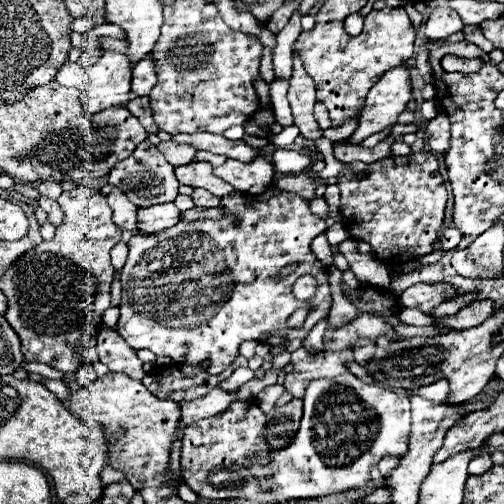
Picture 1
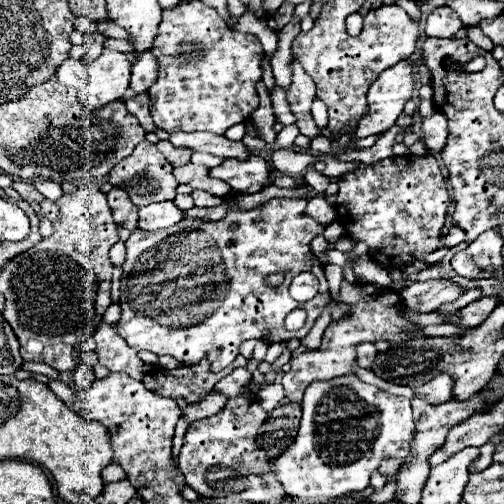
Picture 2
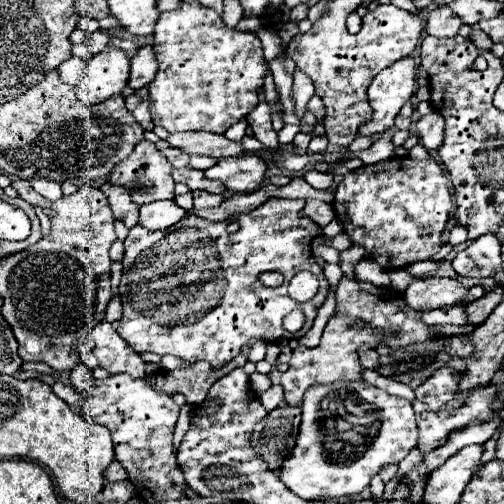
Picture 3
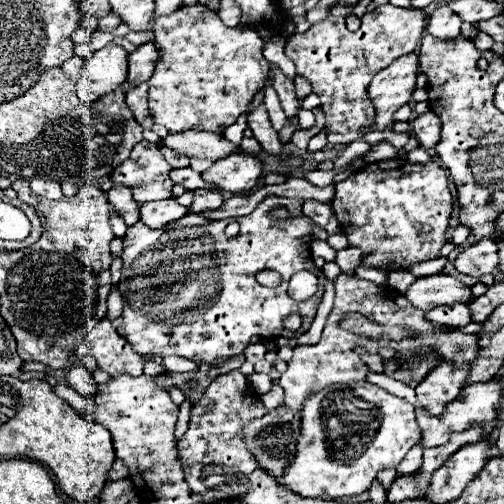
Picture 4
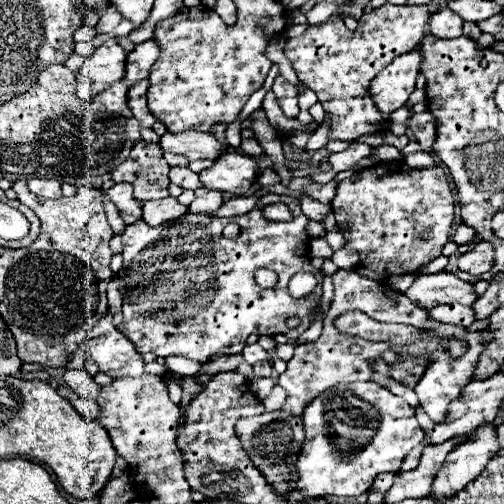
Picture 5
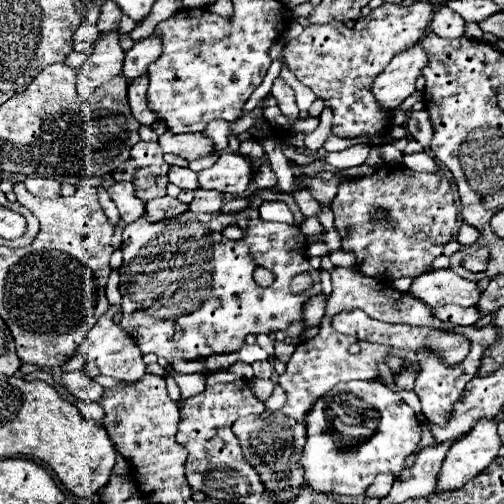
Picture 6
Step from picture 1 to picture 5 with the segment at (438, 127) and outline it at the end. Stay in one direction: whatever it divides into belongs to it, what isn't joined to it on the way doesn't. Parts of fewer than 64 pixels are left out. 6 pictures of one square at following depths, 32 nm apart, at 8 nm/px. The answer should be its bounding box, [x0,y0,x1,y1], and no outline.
[408,110,436,152]

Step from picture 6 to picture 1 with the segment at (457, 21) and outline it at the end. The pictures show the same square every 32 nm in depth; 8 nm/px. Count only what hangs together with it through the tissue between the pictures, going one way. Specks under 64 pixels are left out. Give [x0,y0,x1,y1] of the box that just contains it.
[424,8,464,40]

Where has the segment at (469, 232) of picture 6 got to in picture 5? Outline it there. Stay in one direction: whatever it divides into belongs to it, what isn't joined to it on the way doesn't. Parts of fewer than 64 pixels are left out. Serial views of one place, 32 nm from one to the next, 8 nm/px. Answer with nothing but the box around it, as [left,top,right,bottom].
[452,224,476,244]

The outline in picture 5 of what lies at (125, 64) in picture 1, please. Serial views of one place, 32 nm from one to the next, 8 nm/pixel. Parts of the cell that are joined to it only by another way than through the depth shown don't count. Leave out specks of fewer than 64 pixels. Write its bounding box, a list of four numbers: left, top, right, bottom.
[78,38,126,100]

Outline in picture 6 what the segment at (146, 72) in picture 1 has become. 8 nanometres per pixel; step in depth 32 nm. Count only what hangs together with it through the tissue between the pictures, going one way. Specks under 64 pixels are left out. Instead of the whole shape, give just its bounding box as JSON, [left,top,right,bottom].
[122,32,162,80]

